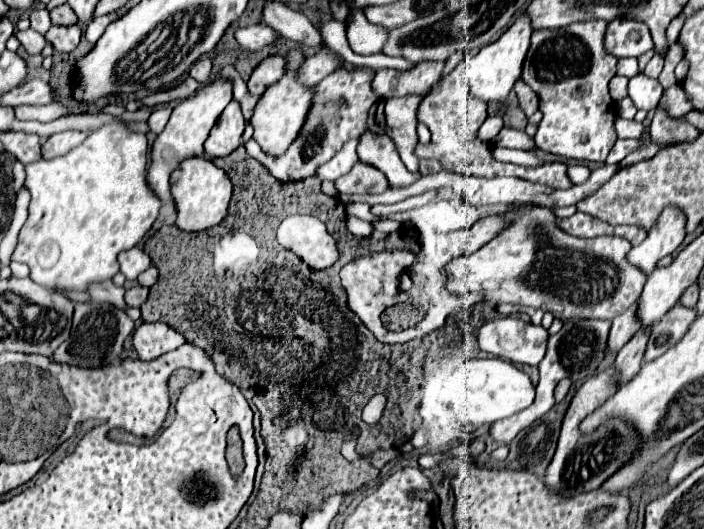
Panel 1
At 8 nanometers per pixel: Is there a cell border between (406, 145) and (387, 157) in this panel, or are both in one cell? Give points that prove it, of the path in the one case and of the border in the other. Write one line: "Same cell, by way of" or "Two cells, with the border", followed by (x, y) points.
Two cells, with the border (385, 132), (391, 137), (391, 140), (396, 144), (397, 152), (400, 154), (401, 162), (404, 163), (405, 168), (412, 173), (418, 172)

